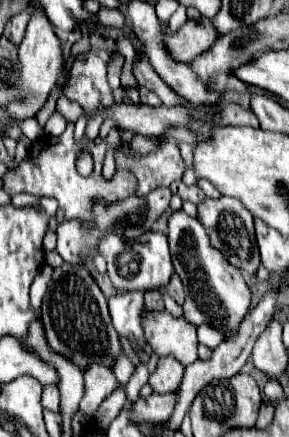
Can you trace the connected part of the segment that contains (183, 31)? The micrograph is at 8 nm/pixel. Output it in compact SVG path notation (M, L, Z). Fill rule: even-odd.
M188 18L186 24L178 28L178 32L164 38L164 46L176 62L190 64L194 58L206 52L206 48L210 48L210 44L214 44L216 38L218 34L214 34L210 20Z

